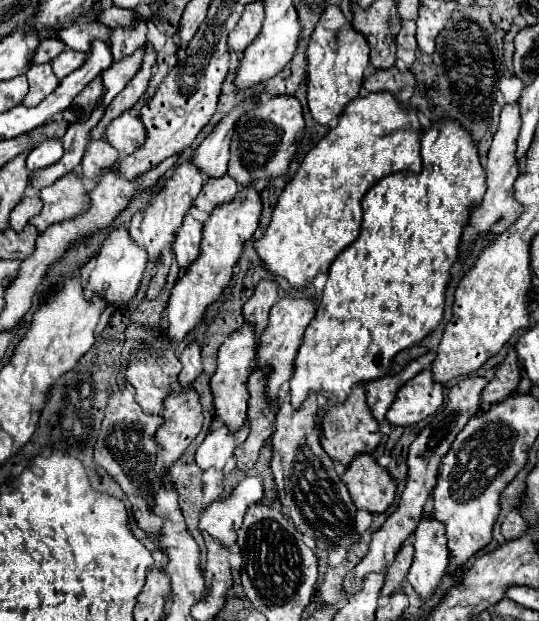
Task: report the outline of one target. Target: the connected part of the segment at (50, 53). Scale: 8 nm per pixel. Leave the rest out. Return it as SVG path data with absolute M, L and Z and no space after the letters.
M52 38L52 40L44 40L40 42L34 58L32 58L32 64L44 64L44 62L52 62L60 52L66 50L66 44L58 38Z

